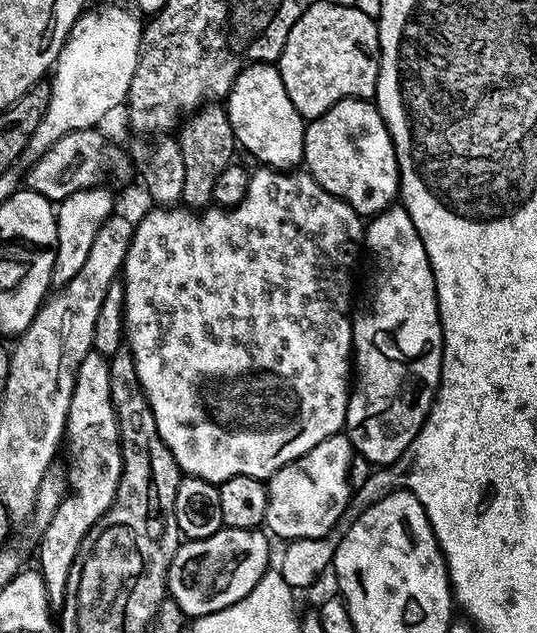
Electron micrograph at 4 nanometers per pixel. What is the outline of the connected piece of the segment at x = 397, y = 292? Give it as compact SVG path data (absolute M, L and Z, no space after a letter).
M390 206L382 210L377 216L372 217L365 224L364 247L373 255L377 263L377 269L373 272L373 301L366 306L365 312L358 311L353 316L353 360L355 361L355 379L351 384L347 410L345 411L344 435L349 437L353 443L353 450L356 455L367 458L374 466L388 466L393 464L409 451L411 442L419 434L424 426L425 420L429 417L429 409L432 408L438 388L441 386L441 355L445 349L445 339L441 333L441 315L437 309L437 287L431 270L431 262L427 258L427 250L423 246L423 238L419 238L419 230L415 230L415 222L411 222L411 214L403 206Z

